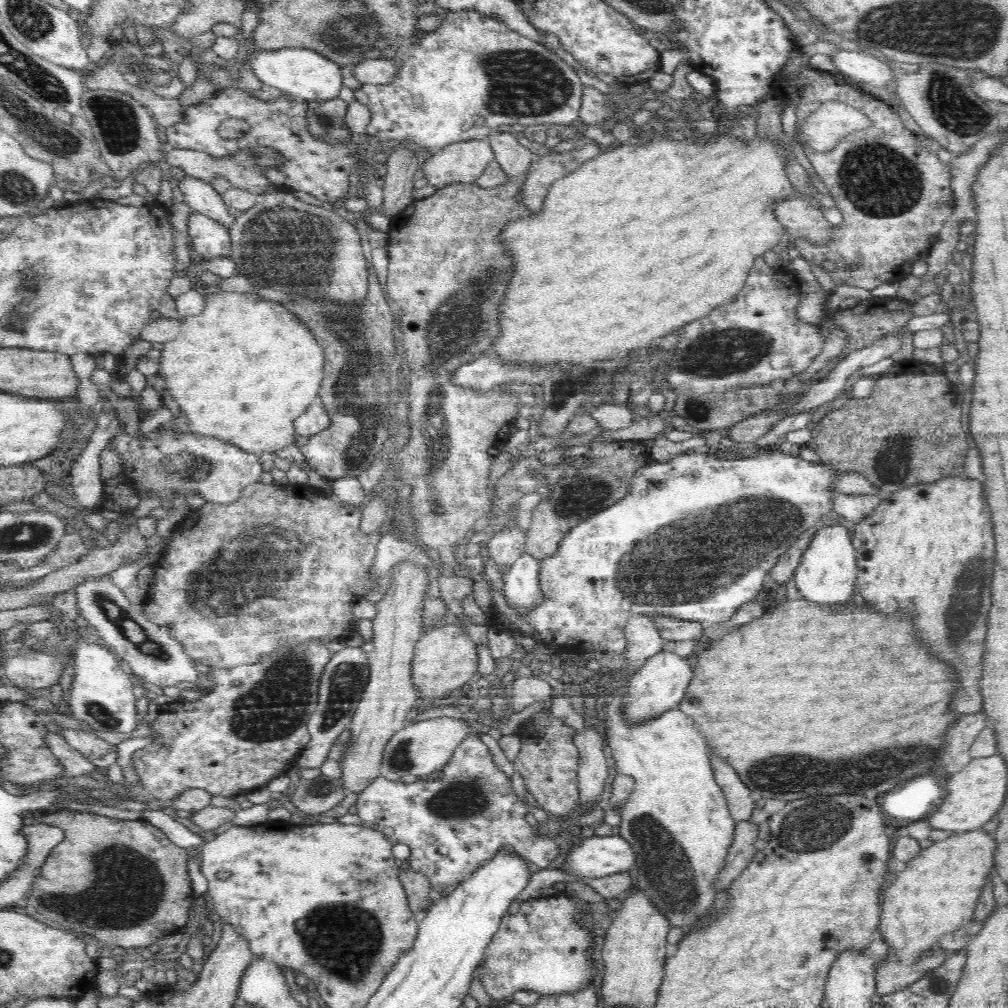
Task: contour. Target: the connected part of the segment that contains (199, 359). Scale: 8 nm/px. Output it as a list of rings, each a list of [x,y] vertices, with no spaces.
[[[256,290],[247,293],[220,291],[205,296],[205,305],[200,314],[187,316],[181,320],[181,334],[178,338],[164,343],[159,366],[158,372],[166,378],[166,397],[172,403],[178,403],[182,413],[187,415],[187,418],[180,423],[184,425],[188,433],[200,433],[216,437],[232,443],[232,445],[246,452],[259,455],[263,452],[278,452],[284,447],[294,445],[296,436],[294,422],[296,418],[306,412],[312,402],[319,399],[319,388],[324,379],[324,350],[318,346],[318,342],[304,323],[298,322],[294,314],[288,309],[284,309],[282,304],[260,299]]]

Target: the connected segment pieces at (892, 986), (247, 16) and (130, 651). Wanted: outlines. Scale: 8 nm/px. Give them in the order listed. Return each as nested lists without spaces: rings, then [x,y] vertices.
[[[940,944],[922,954],[921,958],[914,963],[902,964],[900,961],[888,957],[881,964],[874,966],[876,969],[876,993],[883,997],[885,994],[906,988],[926,976],[930,970],[941,967],[950,955],[951,953]]]
[[[250,4],[246,12],[242,13],[242,22],[240,26],[241,56],[249,56],[249,67],[252,72],[260,79],[263,84],[275,86],[282,92],[286,92],[296,99],[316,104],[318,101],[327,101],[339,96],[342,88],[341,67],[335,62],[324,58],[324,55],[318,54],[307,48],[284,47],[271,51],[256,51],[252,47],[253,32],[259,23],[256,14],[256,8]]]
[[[109,574],[100,578],[86,577],[74,589],[81,621],[92,625],[104,644],[116,657],[126,660],[134,676],[140,677],[147,687],[160,693],[164,686],[174,686],[178,682],[198,683],[199,672],[183,645],[172,637],[168,627],[153,624],[142,612],[141,605],[132,604],[124,591],[112,583]]]

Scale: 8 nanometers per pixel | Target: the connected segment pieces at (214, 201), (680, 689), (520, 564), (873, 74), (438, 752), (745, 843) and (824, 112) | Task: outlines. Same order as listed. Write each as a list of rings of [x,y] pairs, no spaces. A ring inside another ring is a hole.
[[[184,175],[179,180],[180,192],[184,196],[184,203],[194,212],[202,213],[225,226],[228,231],[233,225],[233,217],[228,213],[223,198],[212,185],[192,176]]]
[[[662,651],[647,658],[644,666],[639,668],[627,682],[621,706],[625,722],[640,724],[664,714],[666,710],[678,709],[678,704],[684,698],[692,676],[693,670],[688,657],[681,657],[676,651]]]
[[[522,553],[502,574],[508,604],[516,609],[531,609],[540,604],[543,594],[539,583],[540,561]]]
[[[840,49],[829,57],[841,74],[848,76],[850,81],[893,90],[890,83],[894,80],[892,74],[895,72],[884,62],[876,60],[874,54]]]
[[[450,716],[420,720],[408,723],[398,730],[384,747],[380,775],[390,780],[400,780],[405,774],[426,776],[440,770],[452,758],[456,746],[466,738],[471,738],[469,722]]]
[[[749,820],[740,822],[735,827],[734,841],[717,877],[717,884],[715,885],[717,892],[726,891],[726,888],[729,888],[731,883],[740,877],[740,874],[760,850],[762,844],[758,839],[759,828],[760,825],[753,824]]]
[[[826,101],[801,123],[800,134],[796,131],[795,138],[802,138],[814,152],[828,152],[840,144],[844,136],[872,126],[872,120],[862,110],[838,101]]]

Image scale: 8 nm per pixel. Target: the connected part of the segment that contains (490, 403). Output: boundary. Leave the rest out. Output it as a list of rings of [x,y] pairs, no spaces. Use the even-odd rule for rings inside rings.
[[[501,129],[498,132],[489,136],[489,143],[492,147],[493,153],[495,154],[495,160],[503,169],[503,174],[509,178],[504,184],[492,187],[491,189],[482,188],[476,183],[452,183],[444,185],[442,188],[426,198],[414,199],[403,211],[400,211],[397,215],[394,215],[390,220],[389,232],[388,232],[388,270],[387,270],[387,293],[388,296],[397,304],[399,311],[401,312],[401,330],[402,340],[401,347],[404,349],[405,357],[403,361],[410,367],[410,387],[406,395],[407,399],[407,411],[408,411],[408,423],[410,423],[410,438],[404,448],[394,453],[397,458],[396,463],[400,463],[400,469],[403,472],[396,473],[398,480],[402,481],[407,486],[412,488],[411,495],[408,497],[410,503],[412,503],[412,517],[414,517],[414,527],[416,527],[416,538],[420,544],[424,546],[430,546],[437,548],[440,560],[442,564],[443,572],[442,575],[446,577],[465,577],[466,572],[460,569],[458,559],[454,555],[455,544],[463,539],[468,530],[472,528],[472,525],[478,518],[484,514],[489,514],[491,511],[491,498],[492,494],[488,493],[489,484],[489,472],[490,466],[492,466],[492,460],[502,452],[502,445],[506,442],[511,434],[510,428],[518,422],[517,407],[518,398],[510,390],[509,386],[502,387],[508,388],[508,390],[491,389],[490,391],[473,391],[464,390],[462,387],[457,387],[451,383],[451,377],[453,373],[464,364],[477,360],[480,356],[484,355],[484,350],[490,350],[492,342],[498,336],[500,336],[500,312],[498,312],[498,306],[504,302],[504,294],[508,290],[508,284],[510,284],[510,278],[512,278],[512,272],[514,272],[514,262],[510,258],[508,251],[504,249],[504,246],[500,245],[500,232],[504,230],[507,224],[510,224],[513,220],[519,218],[526,218],[532,216],[535,211],[522,205],[520,201],[516,201],[516,196],[520,194],[522,186],[524,186],[524,180],[528,176],[531,162],[535,159],[536,154],[530,151],[528,148],[523,147],[518,143],[518,135],[511,129]]]

